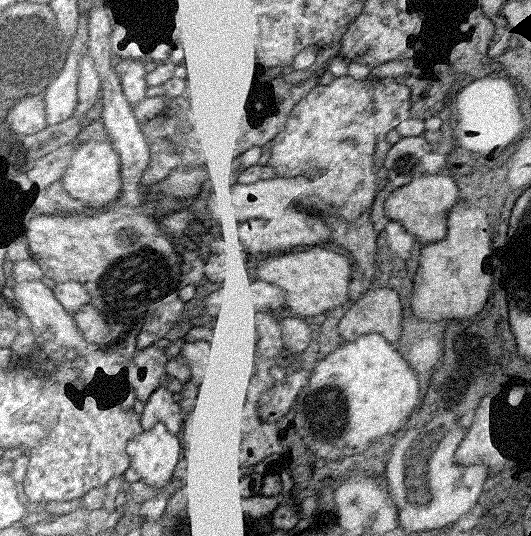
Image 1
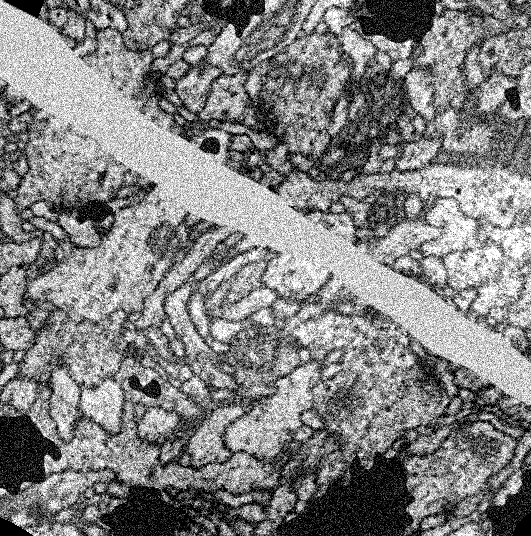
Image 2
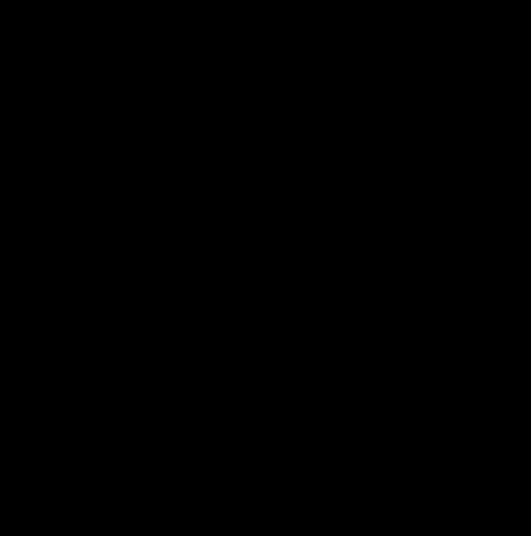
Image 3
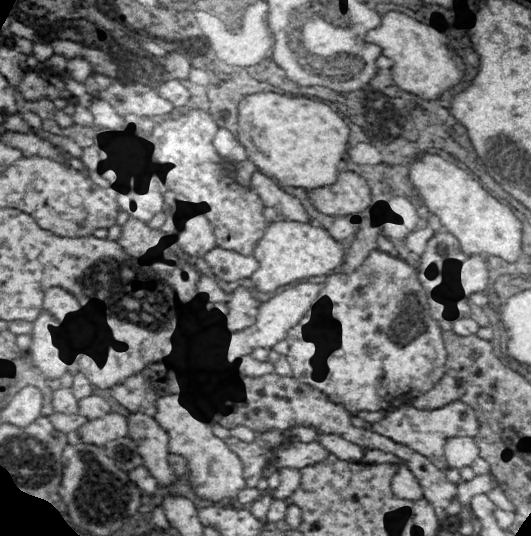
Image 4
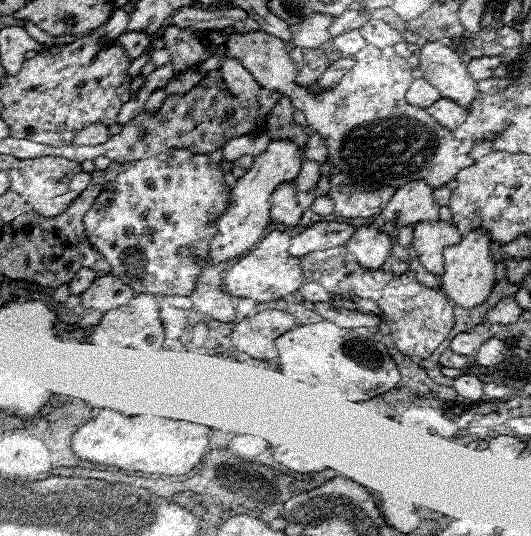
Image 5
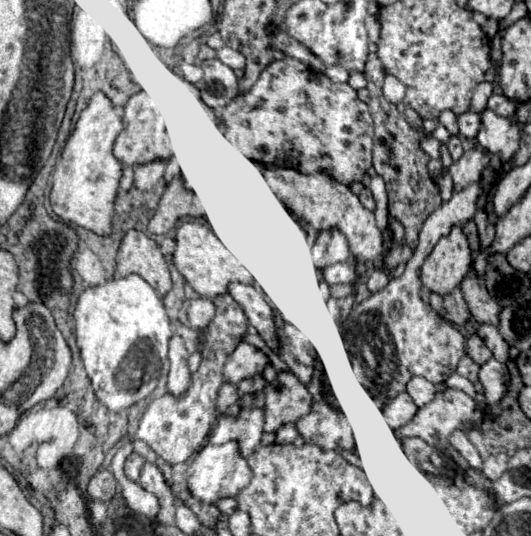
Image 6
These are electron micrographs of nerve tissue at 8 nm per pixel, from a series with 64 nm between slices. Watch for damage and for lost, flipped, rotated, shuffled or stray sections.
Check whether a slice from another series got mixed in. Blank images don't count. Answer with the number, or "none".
2

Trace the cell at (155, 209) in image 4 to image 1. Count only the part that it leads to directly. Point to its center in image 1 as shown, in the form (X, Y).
(161, 406)

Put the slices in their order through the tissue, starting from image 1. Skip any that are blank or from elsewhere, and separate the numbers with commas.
1, 6, 5, 4

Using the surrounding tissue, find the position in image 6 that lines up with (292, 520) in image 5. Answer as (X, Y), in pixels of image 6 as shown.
(27, 308)

